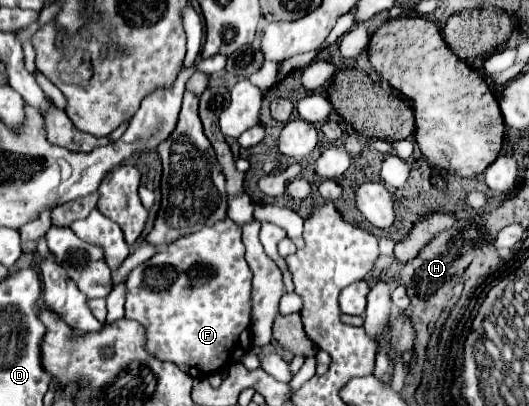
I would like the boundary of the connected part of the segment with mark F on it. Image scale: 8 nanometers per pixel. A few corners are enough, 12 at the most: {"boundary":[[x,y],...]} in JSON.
{"boundary":[[231,219],[125,281],[145,349],[193,379],[251,349],[251,273]]}

